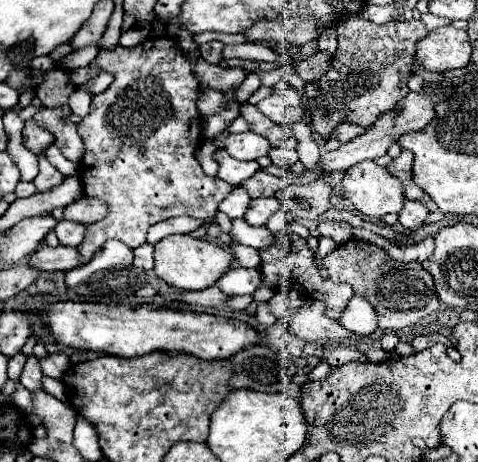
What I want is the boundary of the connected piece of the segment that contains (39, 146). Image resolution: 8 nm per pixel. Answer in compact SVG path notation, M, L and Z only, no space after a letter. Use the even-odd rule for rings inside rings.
M32 120L26 122L26 128L22 132L22 138L24 138L24 146L34 152L36 156L46 152L46 148L54 142L54 138L50 136L50 132L46 132L44 128L38 128Z

